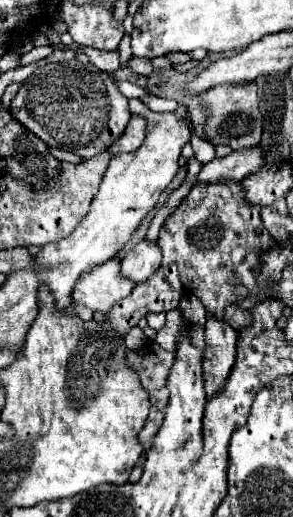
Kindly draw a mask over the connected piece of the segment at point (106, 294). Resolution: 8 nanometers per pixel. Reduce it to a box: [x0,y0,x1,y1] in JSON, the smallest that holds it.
[74,259,132,313]

